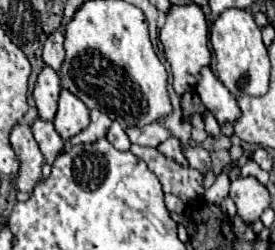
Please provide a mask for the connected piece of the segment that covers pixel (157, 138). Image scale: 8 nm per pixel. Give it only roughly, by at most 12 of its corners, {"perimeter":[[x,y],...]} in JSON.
{"perimeter":[[158,122],[142,128],[128,126],[132,144],[156,148],[170,134]]}

